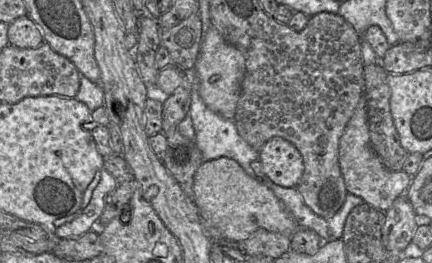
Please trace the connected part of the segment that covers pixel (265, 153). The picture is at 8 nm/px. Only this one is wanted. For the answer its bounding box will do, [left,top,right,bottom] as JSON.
[259,137,304,188]

